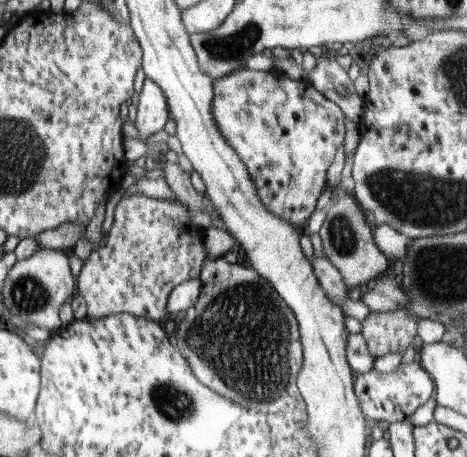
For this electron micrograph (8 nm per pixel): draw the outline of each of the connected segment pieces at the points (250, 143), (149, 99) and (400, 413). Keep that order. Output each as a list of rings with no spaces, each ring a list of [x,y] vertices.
[[[242,68],[214,79],[212,115],[228,145],[240,156],[256,183],[258,197],[270,212],[293,226],[307,222],[328,183],[328,169],[345,140],[345,115],[336,105],[316,91],[305,79],[290,80],[278,70],[256,71]]]
[[[148,78],[144,80],[144,87],[139,94],[137,109],[133,125],[138,130],[142,142],[156,132],[160,132],[170,118],[166,97],[162,90]]]
[[[410,352],[398,368],[388,373],[376,369],[364,374],[355,374],[354,392],[358,397],[358,404],[362,414],[369,422],[385,420],[389,424],[400,422],[411,416],[434,394],[435,384],[432,377],[422,368],[418,355]]]

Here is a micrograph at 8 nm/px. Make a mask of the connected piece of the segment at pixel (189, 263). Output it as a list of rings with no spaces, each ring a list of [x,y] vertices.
[[[144,195],[122,197],[114,208],[112,228],[104,235],[106,243],[104,246],[94,245],[76,278],[76,294],[86,302],[88,316],[98,318],[125,312],[162,323],[171,317],[165,304],[170,292],[182,282],[199,277],[208,259],[204,229],[192,223],[190,211],[188,206],[174,199]]]

